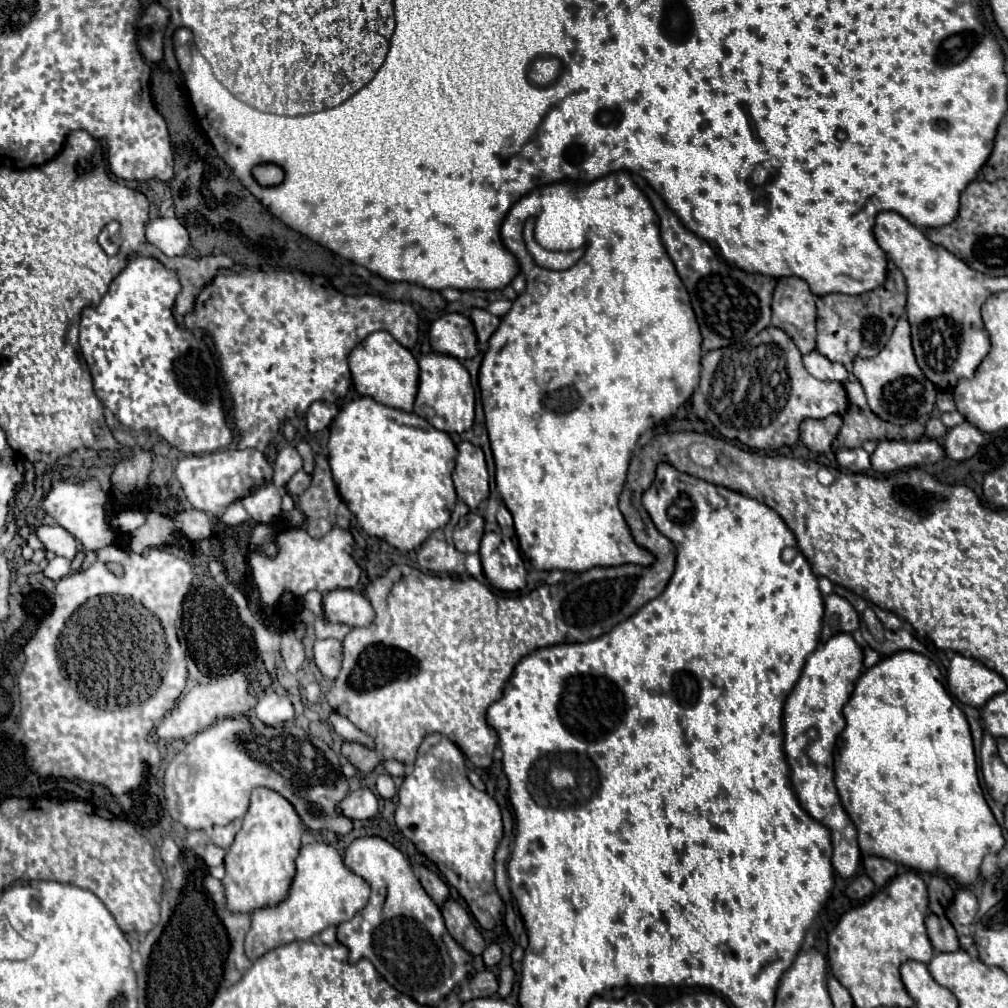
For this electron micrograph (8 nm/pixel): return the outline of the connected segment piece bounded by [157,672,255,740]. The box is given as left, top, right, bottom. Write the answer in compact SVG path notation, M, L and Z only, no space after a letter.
M235 672L231 676L219 678L217 684L197 684L191 688L185 696L177 700L177 706L159 722L157 726L157 736L163 740L177 740L177 738L187 738L191 734L203 732L217 720L245 714L255 706L255 698L247 692L247 680L243 674Z

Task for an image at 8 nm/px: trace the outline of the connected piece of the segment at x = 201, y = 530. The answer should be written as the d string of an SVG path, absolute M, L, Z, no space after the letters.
M185 510L173 518L175 528L191 542L199 542L211 536L211 518L201 510Z

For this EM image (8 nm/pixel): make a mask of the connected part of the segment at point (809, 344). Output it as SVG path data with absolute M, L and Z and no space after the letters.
M787 276L777 282L773 294L771 324L781 328L805 354L815 348L815 294L807 282Z

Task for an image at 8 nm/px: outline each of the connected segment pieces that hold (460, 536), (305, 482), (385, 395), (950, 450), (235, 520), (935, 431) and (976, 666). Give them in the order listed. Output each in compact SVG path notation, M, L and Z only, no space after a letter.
M475 512L463 516L453 530L453 546L463 554L479 552L479 542L483 538L483 518Z
M299 470L289 482L287 482L287 490L293 498L297 498L301 492L305 492L311 484L311 474L307 474L305 470Z
M379 330L369 334L363 342L359 342L349 354L349 370L353 376L353 384L361 396L371 396L379 404L399 408L405 412L413 410L419 376L417 360L389 332Z
M967 422L951 428L943 444L945 454L951 460L969 460L977 454L979 446L981 446L981 432Z
M239 500L233 502L233 504L225 510L225 514L221 516L221 520L223 520L225 524L229 524L229 526L243 524L247 518L249 518L249 516L247 516L247 512L245 512L245 508L243 508L243 504L241 504Z
M929 418L927 424L925 424L925 436L927 438L941 438L945 436L947 428L943 426L943 422L939 418Z
M955 654L947 674L947 688L959 702L981 708L985 700L1005 692L1007 684L997 672L985 668L979 660Z

